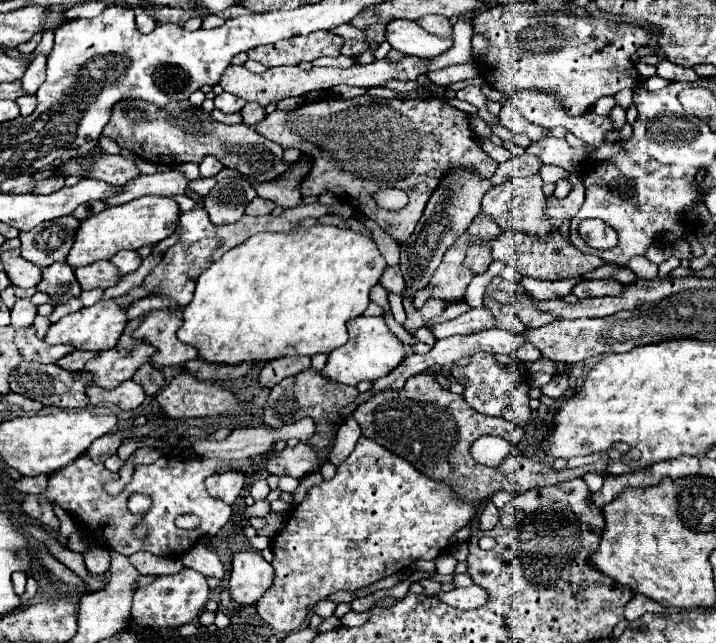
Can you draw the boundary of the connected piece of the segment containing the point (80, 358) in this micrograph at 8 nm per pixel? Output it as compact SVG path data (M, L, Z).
M74 350L74 352L70 352L70 356L58 360L56 364L58 364L60 368L70 370L70 372L80 372L80 370L84 368L84 364L86 364L88 360L92 360L92 358L96 358L96 356L98 356L98 352L80 352L80 350Z

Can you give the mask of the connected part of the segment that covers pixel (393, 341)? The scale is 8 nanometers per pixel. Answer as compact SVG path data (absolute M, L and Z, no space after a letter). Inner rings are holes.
M358 316L354 320L348 320L346 326L348 326L348 332L350 332L350 340L342 348L330 352L328 362L322 370L324 378L328 378L332 382L356 386L360 380L378 380L378 378L386 376L390 370L394 370L404 360L404 356L406 356L404 346L388 330L382 316L378 316L378 318Z

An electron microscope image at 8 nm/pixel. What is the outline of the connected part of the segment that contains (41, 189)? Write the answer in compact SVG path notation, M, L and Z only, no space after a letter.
M46 178L46 180L40 180L34 188L34 194L50 194L50 192L56 192L64 186L64 178Z

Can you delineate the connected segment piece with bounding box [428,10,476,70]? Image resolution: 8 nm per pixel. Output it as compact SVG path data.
M466 11L464 20L458 20L454 24L454 30L458 30L458 34L454 34L454 44L452 48L448 48L442 56L438 58L432 58L428 70L438 70L438 68L444 68L444 66L450 66L450 64L464 64L464 62L470 62L472 60L472 46L470 46L470 40L472 40L472 16L476 14L475 11Z

